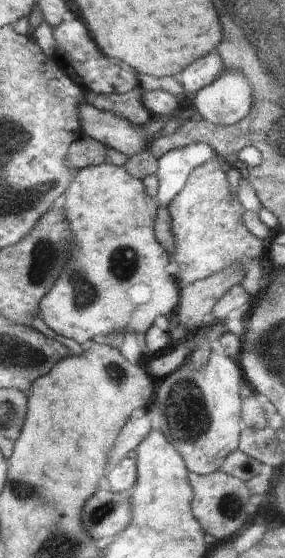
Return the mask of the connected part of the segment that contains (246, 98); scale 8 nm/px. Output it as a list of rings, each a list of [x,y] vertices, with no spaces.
[[[222,69],[216,80],[196,92],[200,118],[212,124],[232,126],[246,118],[255,102],[253,88],[238,69]]]

